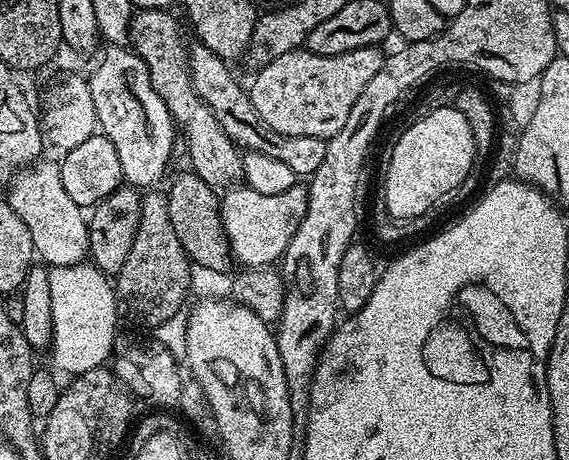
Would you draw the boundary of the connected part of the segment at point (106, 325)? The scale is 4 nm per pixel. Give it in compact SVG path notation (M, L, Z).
M94 265L51 267L50 273L49 290L53 293L53 337L49 357L57 357L54 366L60 372L68 371L68 376L71 377L104 366L112 358L117 340L117 300L112 280Z

